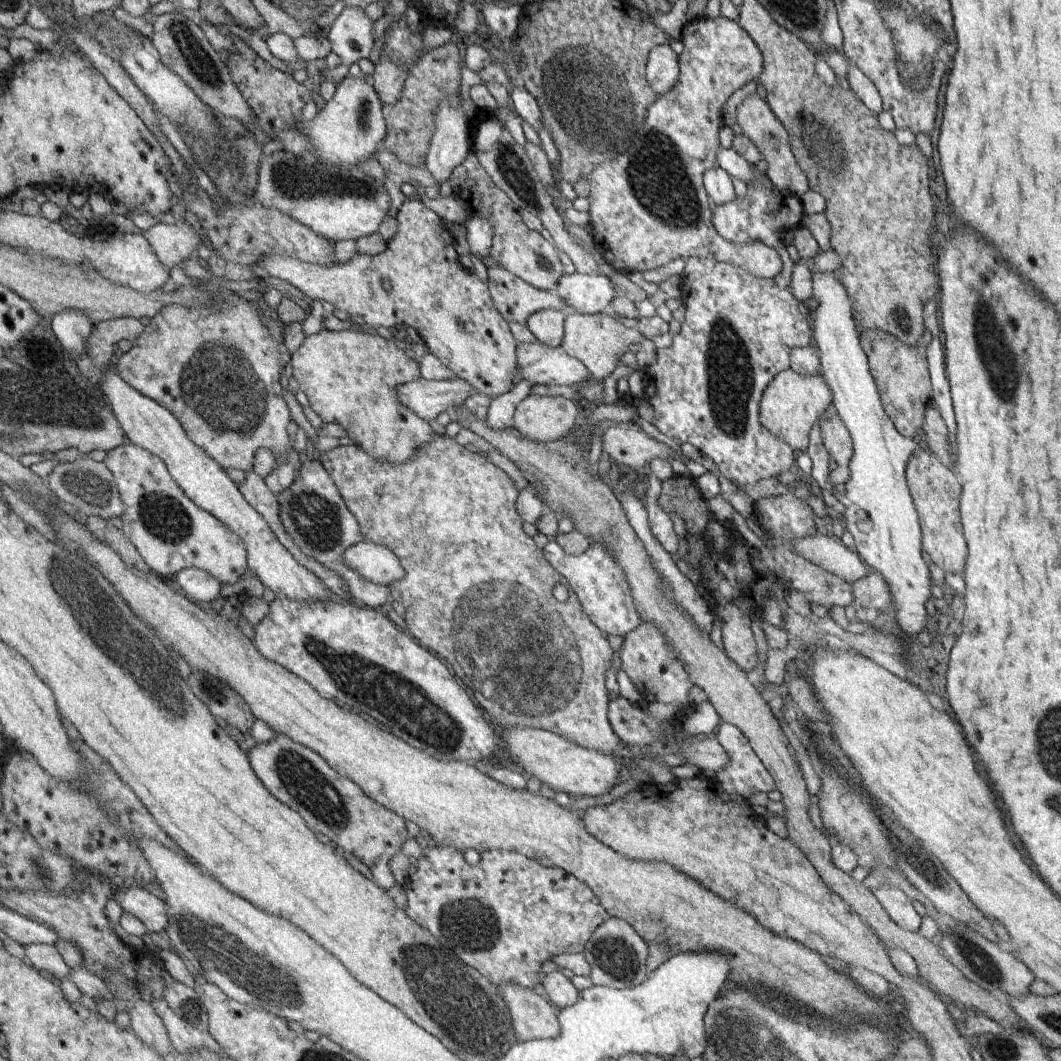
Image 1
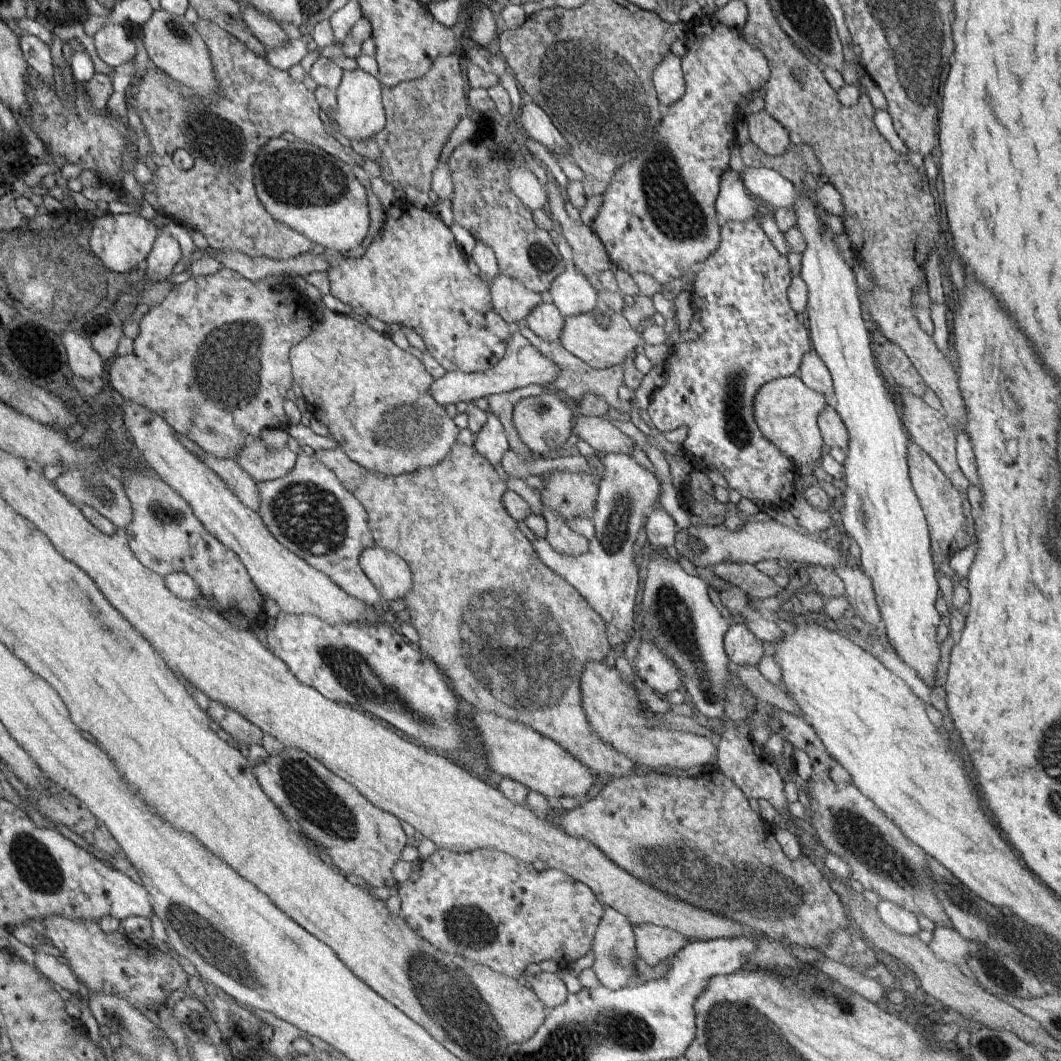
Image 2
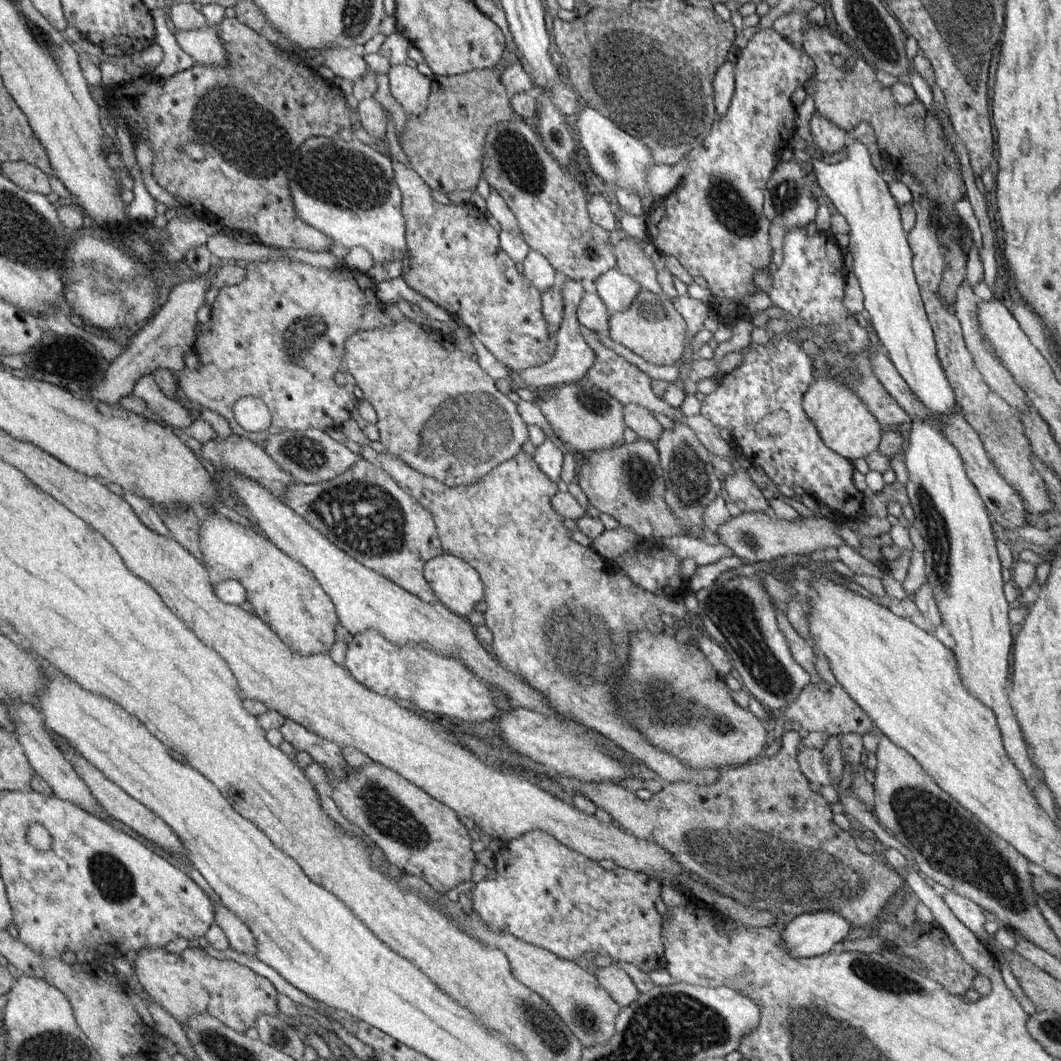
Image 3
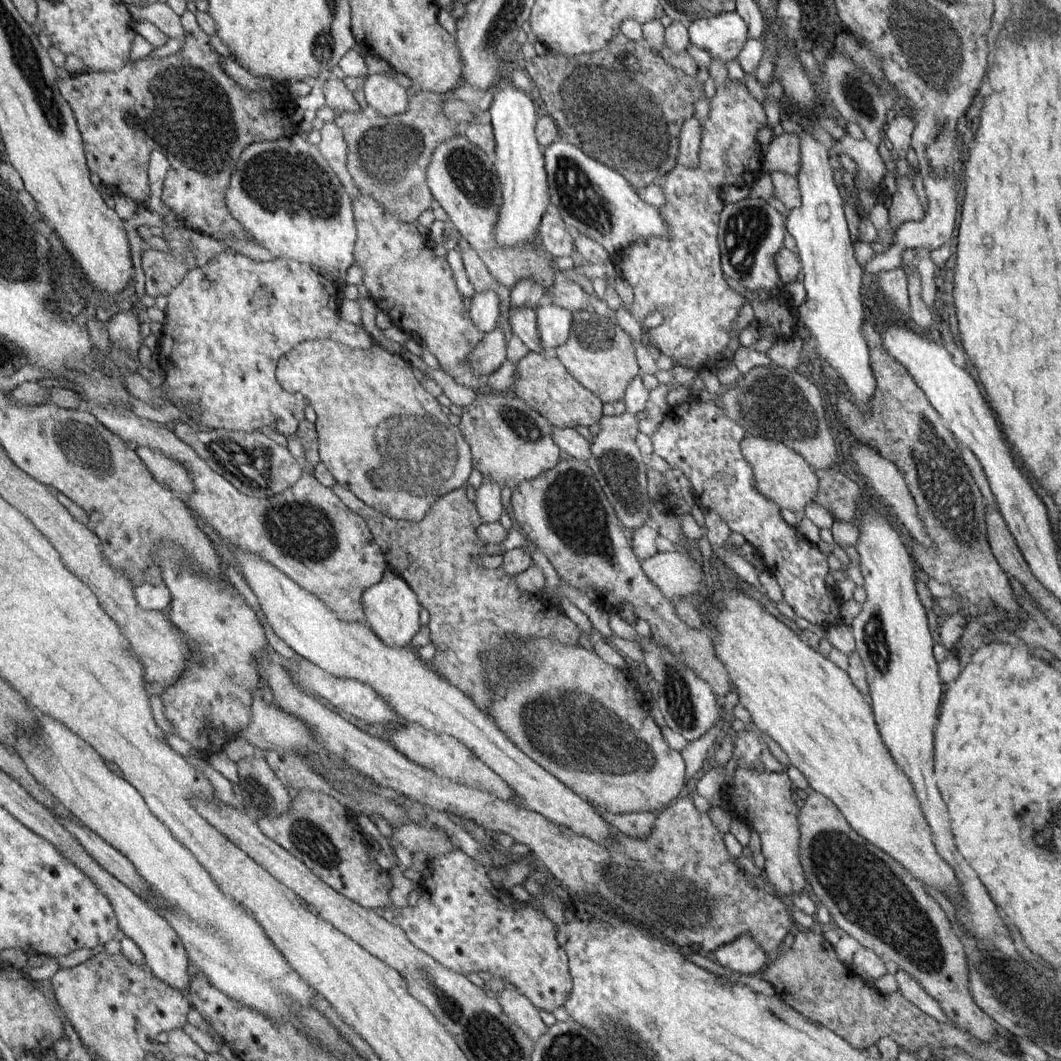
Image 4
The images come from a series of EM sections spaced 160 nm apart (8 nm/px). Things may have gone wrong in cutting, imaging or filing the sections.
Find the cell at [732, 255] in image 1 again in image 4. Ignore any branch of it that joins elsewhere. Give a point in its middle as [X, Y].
[681, 277]

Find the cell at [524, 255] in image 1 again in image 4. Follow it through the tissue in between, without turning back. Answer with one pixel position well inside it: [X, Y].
[463, 177]

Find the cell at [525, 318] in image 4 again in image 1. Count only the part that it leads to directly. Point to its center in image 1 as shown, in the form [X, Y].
[547, 326]

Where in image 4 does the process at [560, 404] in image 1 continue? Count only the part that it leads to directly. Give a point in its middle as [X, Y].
[510, 443]

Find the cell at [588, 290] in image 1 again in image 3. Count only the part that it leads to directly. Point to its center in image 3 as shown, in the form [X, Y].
[616, 292]

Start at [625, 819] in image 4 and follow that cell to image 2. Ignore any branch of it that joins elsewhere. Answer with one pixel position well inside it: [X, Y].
[513, 636]

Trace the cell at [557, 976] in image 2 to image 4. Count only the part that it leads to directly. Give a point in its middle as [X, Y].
[528, 1017]

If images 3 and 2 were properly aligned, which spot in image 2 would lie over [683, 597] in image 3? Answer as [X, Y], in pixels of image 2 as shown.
[620, 603]

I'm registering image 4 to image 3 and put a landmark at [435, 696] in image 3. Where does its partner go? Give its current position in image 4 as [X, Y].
[362, 713]

